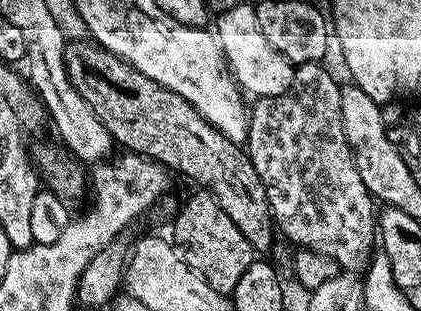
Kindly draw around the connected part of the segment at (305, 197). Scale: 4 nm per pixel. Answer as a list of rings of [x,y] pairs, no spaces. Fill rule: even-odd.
[[[302,63],[296,67],[296,76],[290,85],[290,89],[286,89],[286,93],[275,95],[274,97],[266,97],[265,99],[257,98],[256,103],[250,107],[250,118],[248,121],[248,141],[246,150],[248,159],[254,165],[254,173],[258,173],[258,177],[262,181],[262,185],[266,189],[266,197],[268,204],[272,206],[272,219],[280,226],[280,231],[295,246],[300,249],[309,251],[317,251],[318,253],[326,253],[326,257],[334,257],[334,261],[338,261],[341,269],[346,271],[359,272],[361,269],[367,268],[372,262],[374,248],[378,243],[378,211],[374,206],[374,200],[370,192],[366,189],[366,185],[362,185],[362,177],[358,177],[358,169],[352,160],[352,150],[346,141],[346,129],[342,129],[342,101],[340,100],[341,84],[336,83],[336,79],[330,72],[320,63]]]

